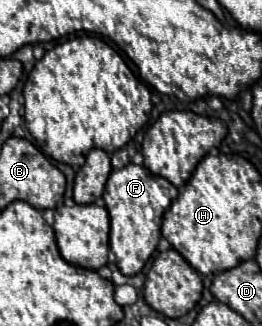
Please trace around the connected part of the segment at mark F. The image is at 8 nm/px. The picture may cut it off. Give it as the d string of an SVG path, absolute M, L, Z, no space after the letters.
M128 163L110 173L102 199L110 215L110 249L116 255L116 265L124 275L136 275L142 271L146 261L156 251L160 241L162 213L176 195L178 189L170 181L150 173L144 165Z

